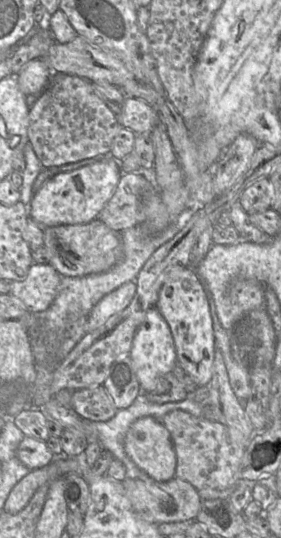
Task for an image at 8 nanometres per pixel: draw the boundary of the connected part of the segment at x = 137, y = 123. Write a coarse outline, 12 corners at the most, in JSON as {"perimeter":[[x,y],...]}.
{"perimeter":[[125,98],[118,118],[136,135],[160,121],[155,106]]}

